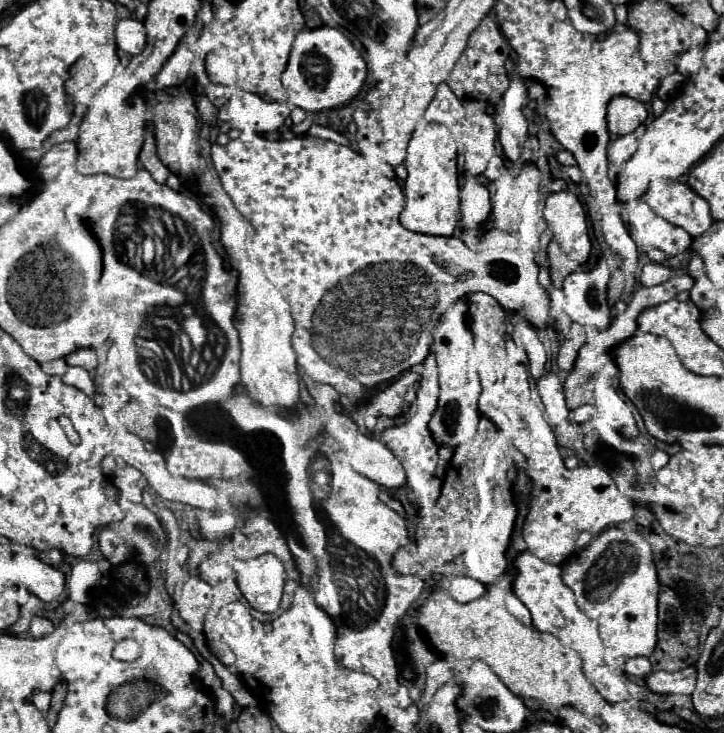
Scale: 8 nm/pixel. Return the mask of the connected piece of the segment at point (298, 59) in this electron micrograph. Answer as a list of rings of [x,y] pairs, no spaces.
[[[321,26],[315,30],[301,30],[295,36],[291,58],[281,82],[287,90],[285,102],[315,114],[319,110],[327,110],[349,100],[361,88],[365,76],[367,66],[363,54],[353,48],[353,44],[345,38],[341,30]]]

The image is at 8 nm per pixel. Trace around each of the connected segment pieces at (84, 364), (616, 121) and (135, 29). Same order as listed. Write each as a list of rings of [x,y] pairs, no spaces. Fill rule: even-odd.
[[[79,348],[75,352],[71,352],[69,356],[65,356],[65,364],[67,366],[81,366],[85,370],[91,370],[91,368],[97,368],[97,352],[93,348]]]
[[[617,96],[609,104],[607,112],[609,130],[615,136],[623,136],[633,132],[637,126],[641,126],[647,120],[647,110],[641,102],[629,98],[629,96]]]
[[[123,18],[119,24],[117,24],[117,46],[129,54],[129,56],[135,56],[143,50],[147,42],[147,32],[145,32],[145,26],[143,22],[135,20],[135,18]]]

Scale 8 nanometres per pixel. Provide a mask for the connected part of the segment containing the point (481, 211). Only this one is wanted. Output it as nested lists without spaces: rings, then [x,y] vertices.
[[[465,178],[465,186],[461,190],[461,224],[467,228],[477,228],[481,220],[489,216],[491,202],[487,188],[477,178]]]

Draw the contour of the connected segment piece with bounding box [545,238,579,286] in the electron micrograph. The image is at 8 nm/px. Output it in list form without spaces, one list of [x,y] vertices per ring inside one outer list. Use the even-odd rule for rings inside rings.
[[[551,238],[551,242],[545,248],[549,256],[549,270],[551,270],[551,280],[555,286],[561,286],[567,274],[575,272],[579,268],[579,262],[575,262],[571,256],[567,256],[559,244],[557,238]]]

